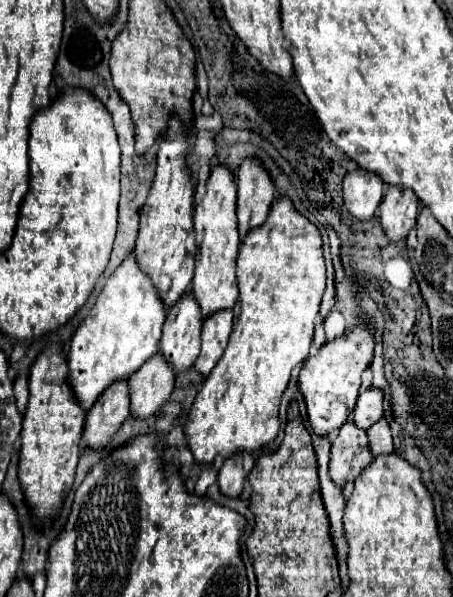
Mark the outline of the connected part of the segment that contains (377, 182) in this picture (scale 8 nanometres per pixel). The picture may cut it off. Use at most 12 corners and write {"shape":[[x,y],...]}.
{"shape":[[362,167],[344,177],[344,203],[360,221],[374,217],[384,181]]}

